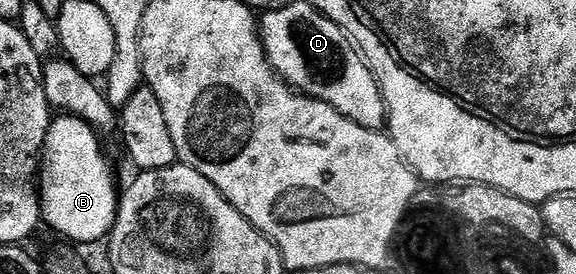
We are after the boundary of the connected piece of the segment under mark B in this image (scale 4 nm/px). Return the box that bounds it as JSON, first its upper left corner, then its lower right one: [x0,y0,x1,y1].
[41,113,119,243]

